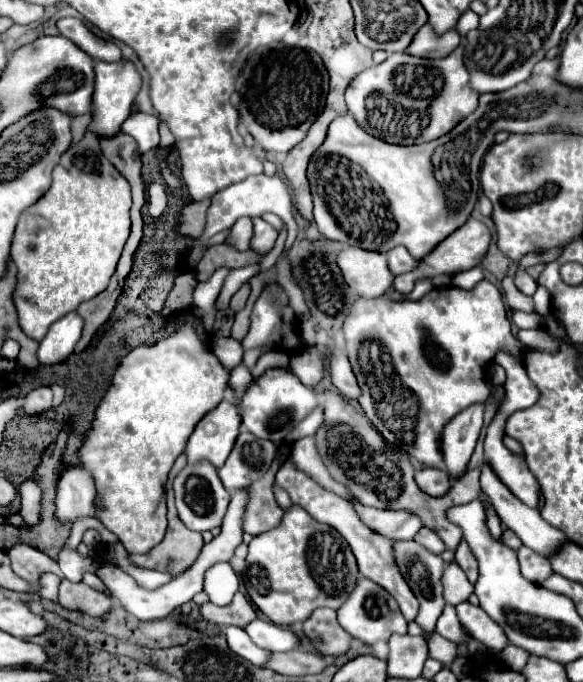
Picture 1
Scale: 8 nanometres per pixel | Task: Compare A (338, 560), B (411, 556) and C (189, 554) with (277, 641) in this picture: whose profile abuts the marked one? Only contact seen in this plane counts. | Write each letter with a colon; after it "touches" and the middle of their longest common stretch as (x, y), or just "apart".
A: touches (272, 621)
B: apart
C: apart

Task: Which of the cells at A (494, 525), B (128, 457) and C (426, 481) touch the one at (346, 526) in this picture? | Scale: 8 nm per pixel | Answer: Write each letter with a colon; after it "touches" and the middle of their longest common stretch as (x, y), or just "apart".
A: apart
B: apart
C: apart

